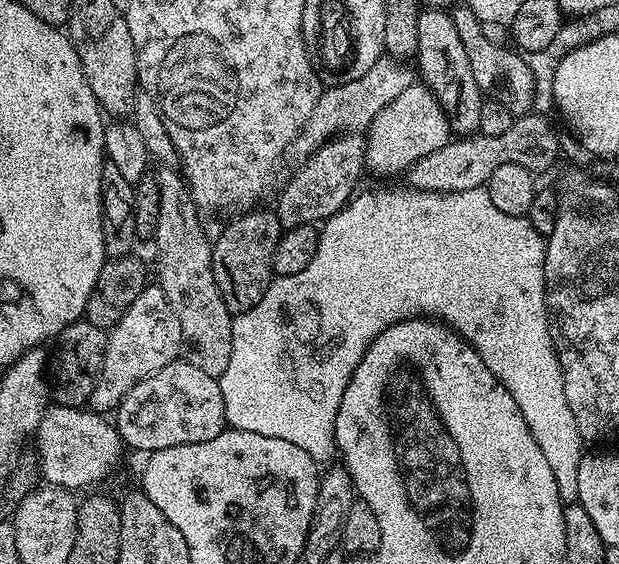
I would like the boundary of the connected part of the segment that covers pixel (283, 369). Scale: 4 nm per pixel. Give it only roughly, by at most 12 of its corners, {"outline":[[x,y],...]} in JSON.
{"outline":[[486,188],[363,193],[234,314],[232,429],[317,463],[367,348],[430,317],[557,495],[585,442],[547,242]]}

